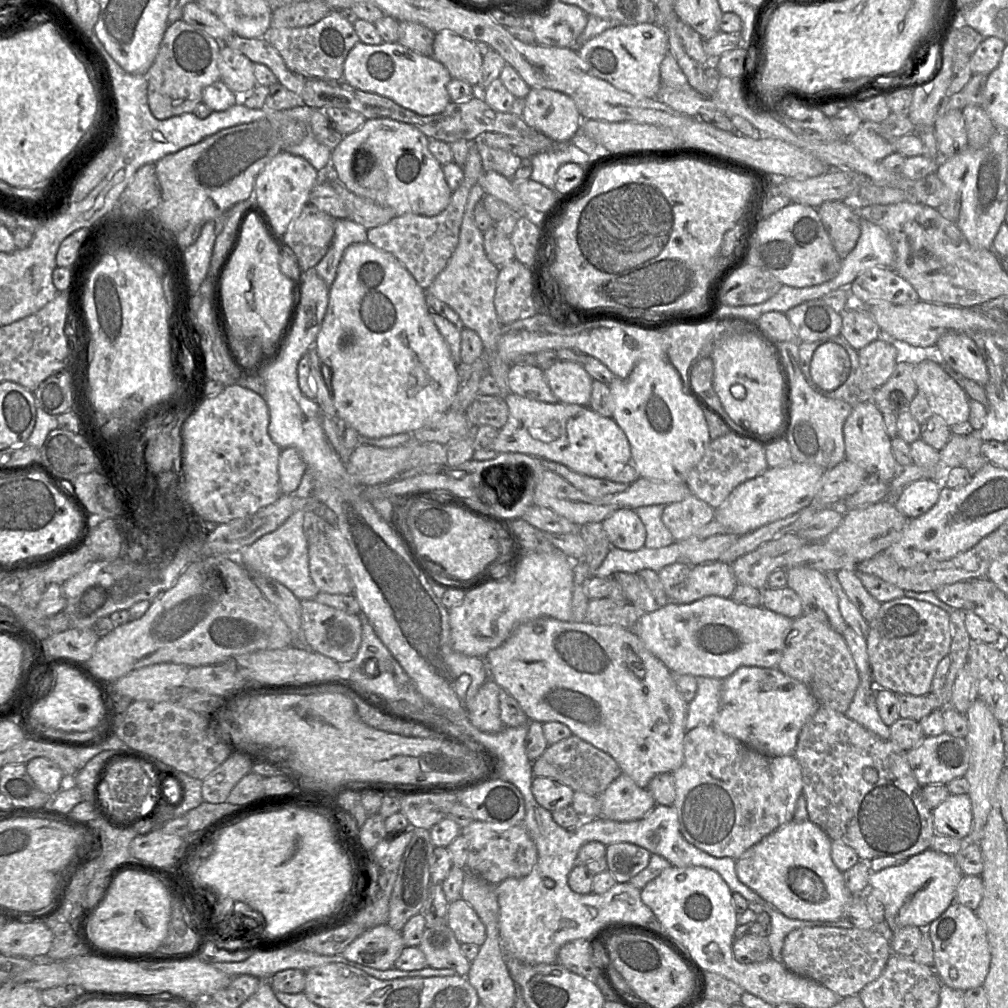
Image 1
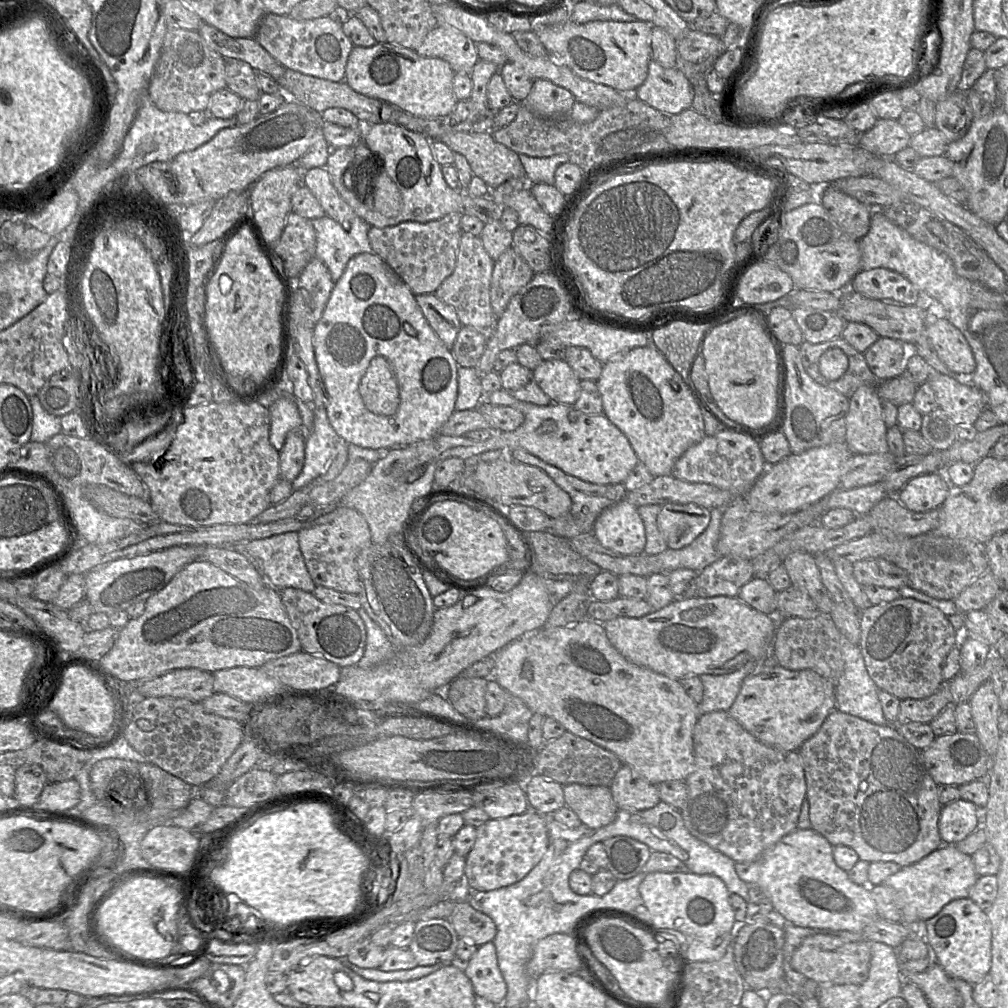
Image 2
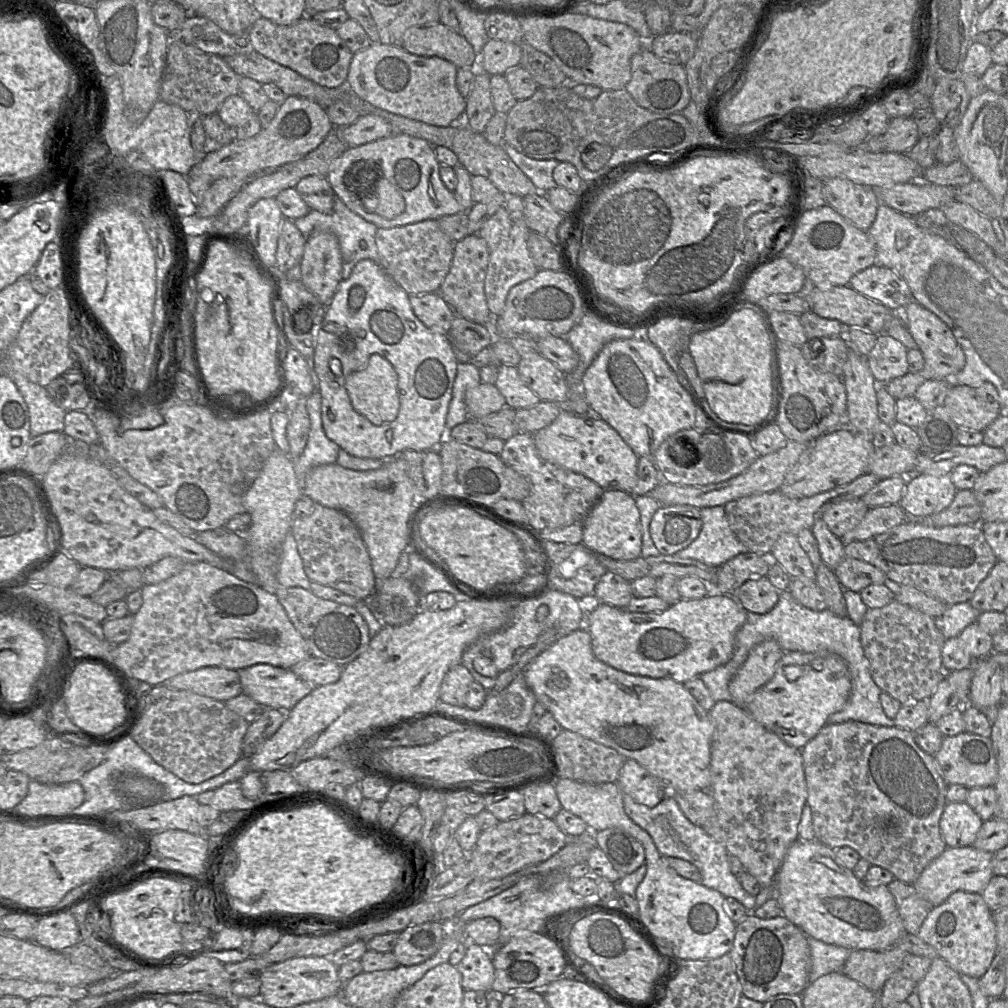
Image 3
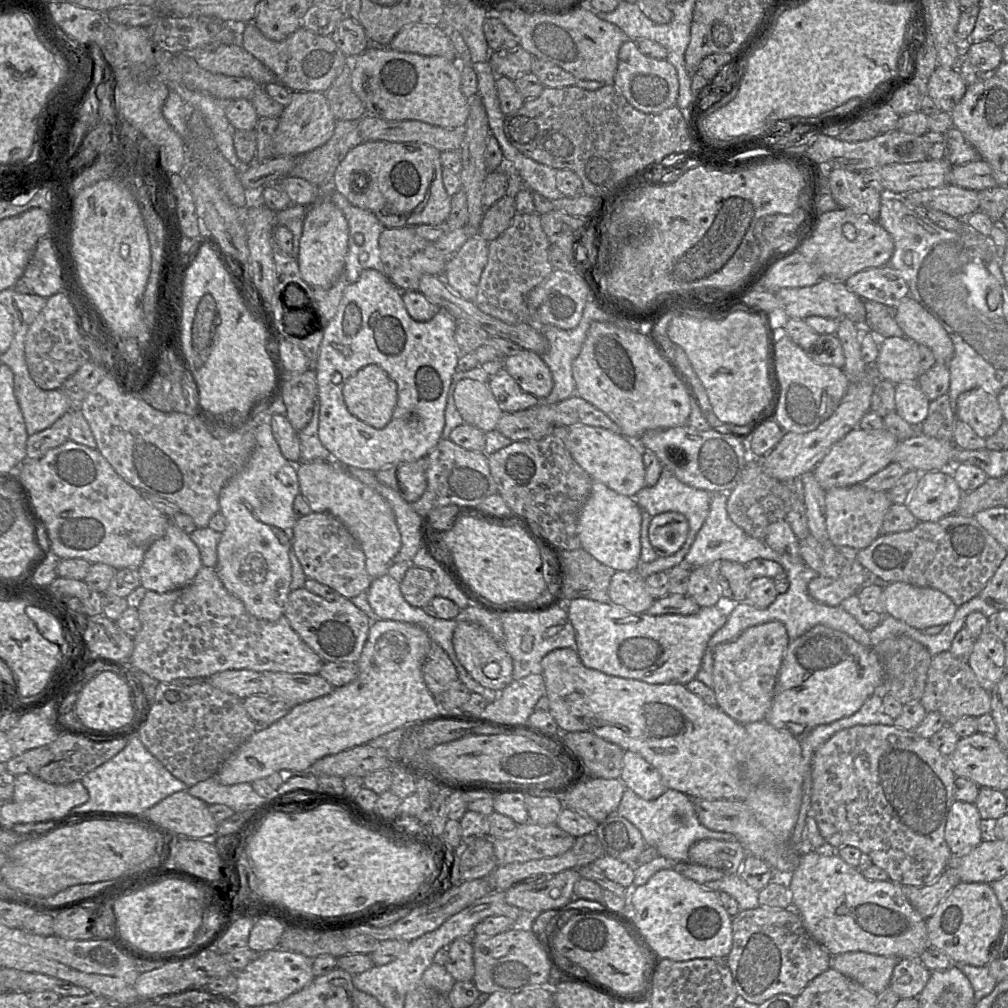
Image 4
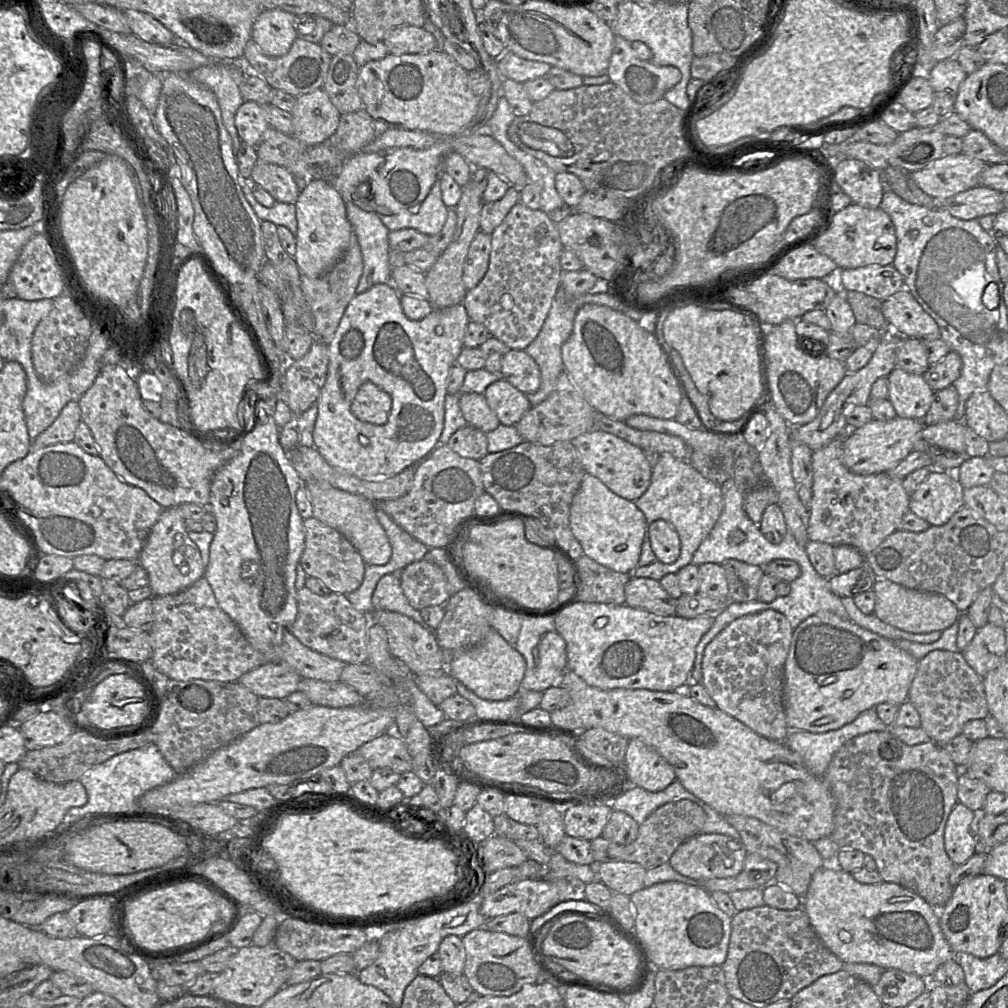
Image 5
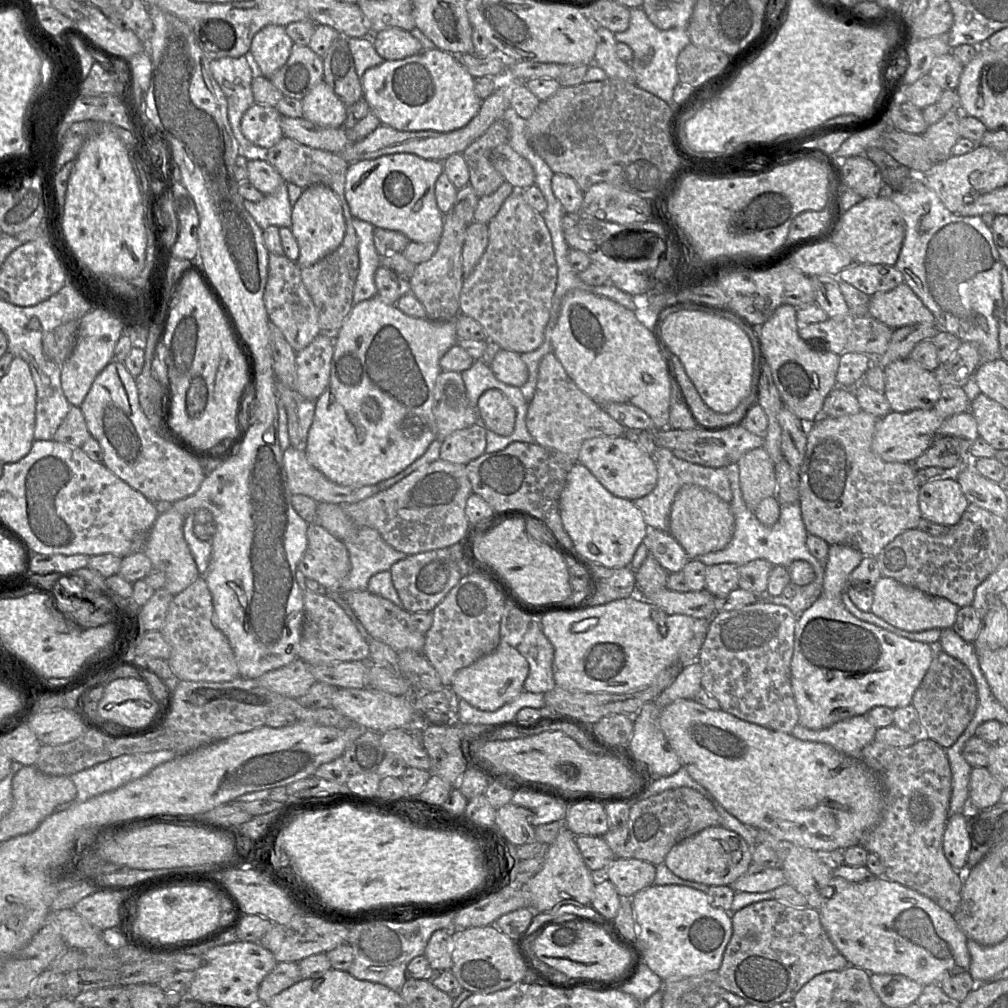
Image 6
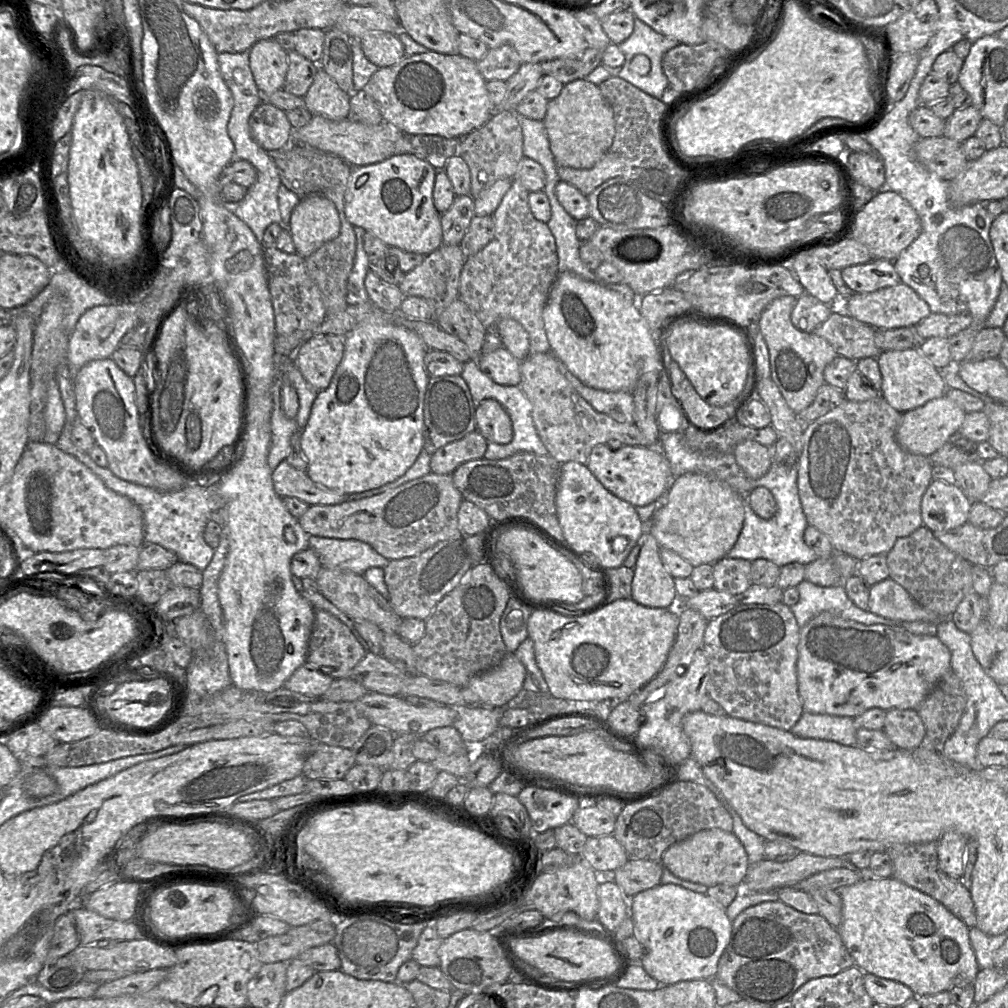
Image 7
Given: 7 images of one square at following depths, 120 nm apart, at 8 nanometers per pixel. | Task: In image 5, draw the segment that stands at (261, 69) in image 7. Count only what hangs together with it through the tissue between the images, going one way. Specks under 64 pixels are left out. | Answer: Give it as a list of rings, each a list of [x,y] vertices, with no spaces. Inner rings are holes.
[[[266,9],[254,22],[252,40],[267,56],[281,57],[297,38],[294,19],[295,15],[282,9]]]

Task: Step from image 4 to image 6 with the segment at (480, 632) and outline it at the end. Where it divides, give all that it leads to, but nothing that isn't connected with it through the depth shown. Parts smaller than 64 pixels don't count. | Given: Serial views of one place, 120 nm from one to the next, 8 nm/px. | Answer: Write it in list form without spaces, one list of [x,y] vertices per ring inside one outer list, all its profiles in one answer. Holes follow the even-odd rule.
[[[501,641],[494,651],[458,670],[450,688],[460,699],[464,699],[470,705],[483,711],[496,711],[524,690],[523,686],[528,673],[527,660],[515,647]]]

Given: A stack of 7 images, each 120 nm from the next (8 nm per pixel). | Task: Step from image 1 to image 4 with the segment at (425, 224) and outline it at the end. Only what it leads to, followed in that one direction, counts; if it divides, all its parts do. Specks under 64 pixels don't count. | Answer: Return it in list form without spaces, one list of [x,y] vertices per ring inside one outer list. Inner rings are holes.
[[[415,226],[384,228],[379,237],[380,258],[384,275],[401,291],[417,291],[424,275],[441,276],[450,257],[445,257],[435,246],[415,231]]]

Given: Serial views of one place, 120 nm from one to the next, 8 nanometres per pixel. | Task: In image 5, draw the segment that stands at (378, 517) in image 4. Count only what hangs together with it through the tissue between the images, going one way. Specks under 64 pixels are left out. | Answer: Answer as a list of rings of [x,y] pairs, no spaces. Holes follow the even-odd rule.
[[[307,482],[304,486],[312,503],[313,516],[347,538],[366,565],[384,565],[390,560],[392,548],[385,530],[377,519],[374,502],[334,488],[325,482]]]

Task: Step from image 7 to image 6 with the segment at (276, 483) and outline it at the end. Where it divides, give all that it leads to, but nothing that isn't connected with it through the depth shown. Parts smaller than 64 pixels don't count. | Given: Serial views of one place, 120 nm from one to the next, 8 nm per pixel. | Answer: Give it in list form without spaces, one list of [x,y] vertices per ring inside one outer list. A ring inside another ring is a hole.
[[[292,446],[283,452],[283,464],[292,495],[303,494],[317,503],[352,504],[380,492],[377,484],[355,487],[330,481],[308,462],[304,450]]]

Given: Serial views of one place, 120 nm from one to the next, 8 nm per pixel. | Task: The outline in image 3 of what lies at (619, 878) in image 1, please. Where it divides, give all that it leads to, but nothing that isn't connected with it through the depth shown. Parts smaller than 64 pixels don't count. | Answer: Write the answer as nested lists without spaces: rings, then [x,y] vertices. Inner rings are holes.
[[[610,827],[593,833],[597,846],[620,874],[631,874],[645,864],[643,845],[625,830]]]

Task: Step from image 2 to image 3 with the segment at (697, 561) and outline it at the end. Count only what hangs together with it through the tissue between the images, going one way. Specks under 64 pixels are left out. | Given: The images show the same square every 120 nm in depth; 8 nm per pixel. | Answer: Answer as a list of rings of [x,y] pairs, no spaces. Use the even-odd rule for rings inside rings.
[[[723,506],[699,509],[702,528],[698,537],[676,555],[720,567],[735,556],[748,552],[730,528]]]

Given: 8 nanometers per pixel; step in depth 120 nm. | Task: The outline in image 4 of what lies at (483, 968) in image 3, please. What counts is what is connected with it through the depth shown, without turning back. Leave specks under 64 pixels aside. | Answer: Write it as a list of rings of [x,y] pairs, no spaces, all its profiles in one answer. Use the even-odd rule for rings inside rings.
[[[471,937],[455,939],[448,948],[447,971],[456,981],[472,981],[475,974]]]

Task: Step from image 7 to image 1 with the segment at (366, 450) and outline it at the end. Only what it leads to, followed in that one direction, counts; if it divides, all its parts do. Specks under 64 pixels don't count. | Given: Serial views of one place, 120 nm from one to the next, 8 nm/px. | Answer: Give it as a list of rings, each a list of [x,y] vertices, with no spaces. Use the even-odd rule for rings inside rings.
[[[369,242],[366,243],[354,243],[346,248],[339,263],[336,278],[333,284],[329,288],[329,302],[325,317],[323,319],[321,328],[315,340],[315,350],[321,359],[321,361],[329,367],[331,372],[331,385],[333,389],[333,403],[337,412],[337,417],[344,422],[346,422],[351,428],[355,429],[361,436],[368,438],[382,438],[388,437],[400,433],[413,433],[415,430],[421,428],[426,421],[430,420],[432,417],[439,416],[446,411],[448,411],[455,399],[455,396],[460,388],[460,376],[459,376],[459,368],[454,362],[452,355],[450,353],[449,347],[439,332],[437,326],[435,325],[432,317],[430,316],[426,301],[425,301],[426,291],[419,286],[415,278],[412,274],[405,268],[405,266],[391,253],[381,250]]]

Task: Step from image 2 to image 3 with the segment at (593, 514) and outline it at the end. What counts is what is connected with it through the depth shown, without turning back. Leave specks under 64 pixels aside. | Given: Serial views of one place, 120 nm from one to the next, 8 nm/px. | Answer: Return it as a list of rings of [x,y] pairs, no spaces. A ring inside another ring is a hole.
[[[518,433],[505,441],[501,460],[530,483],[529,495],[521,501],[530,524],[543,540],[582,543],[584,521],[605,489],[586,476],[540,458],[533,433]]]

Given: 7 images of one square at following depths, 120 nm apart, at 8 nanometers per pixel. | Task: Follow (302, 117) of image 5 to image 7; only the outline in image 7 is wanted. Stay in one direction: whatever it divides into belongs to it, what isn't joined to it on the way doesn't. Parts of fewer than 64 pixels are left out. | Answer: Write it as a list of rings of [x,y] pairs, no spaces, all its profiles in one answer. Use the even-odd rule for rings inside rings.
[[[321,68],[317,71],[303,99],[304,107],[312,115],[324,116],[332,120],[347,118],[350,94],[342,90]]]

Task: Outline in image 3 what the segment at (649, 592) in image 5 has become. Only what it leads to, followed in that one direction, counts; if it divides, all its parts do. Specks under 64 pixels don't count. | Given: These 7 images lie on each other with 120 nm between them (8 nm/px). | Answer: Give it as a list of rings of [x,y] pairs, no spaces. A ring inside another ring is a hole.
[[[611,571],[601,576],[594,593],[601,602],[620,608],[626,608],[634,597],[631,582]]]

